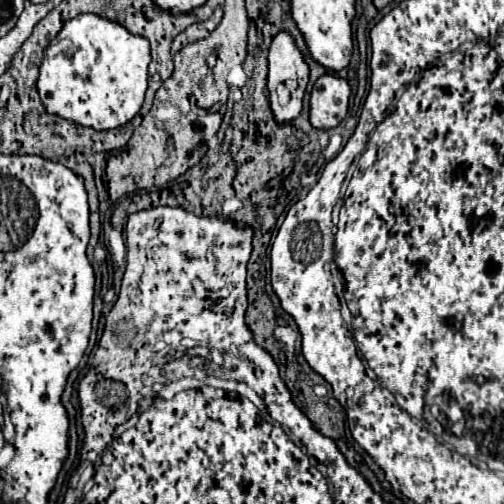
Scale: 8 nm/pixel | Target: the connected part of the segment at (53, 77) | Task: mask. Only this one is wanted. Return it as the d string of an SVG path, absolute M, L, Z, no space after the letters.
M84 13L64 23L62 31L44 51L44 59L38 75L38 95L48 113L60 115L66 121L72 121L82 127L92 127L96 131L110 131L126 125L142 107L146 81L148 81L148 63L150 63L150 45L144 37L128 33L122 25L106 21L98 15Z

